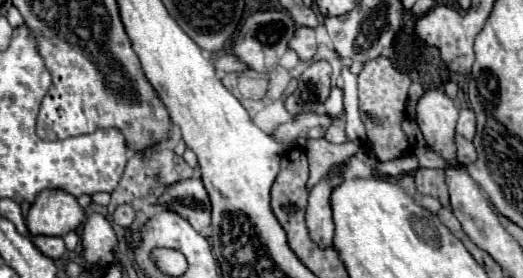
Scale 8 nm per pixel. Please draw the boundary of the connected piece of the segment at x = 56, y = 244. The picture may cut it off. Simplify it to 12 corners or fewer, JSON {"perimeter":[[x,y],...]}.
{"perimeter":[[32,237],[32,243],[50,259],[60,259],[60,237]]}

